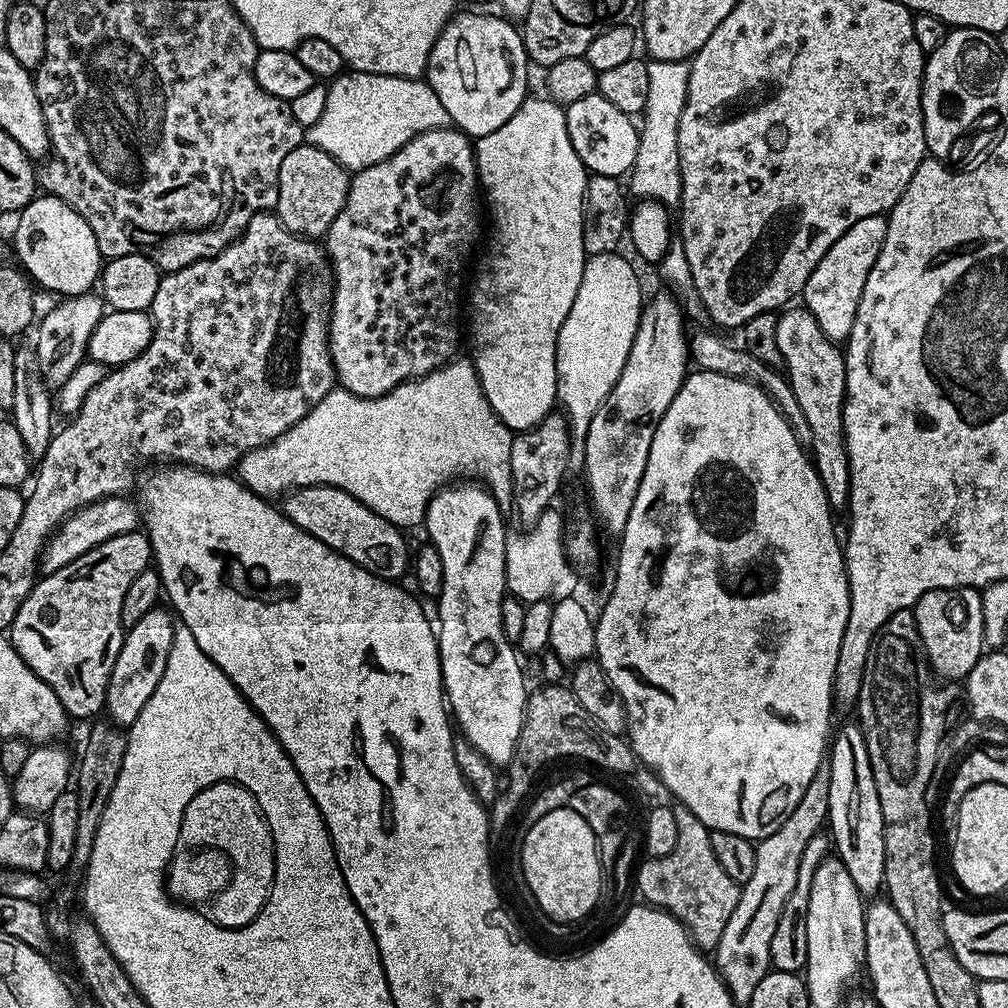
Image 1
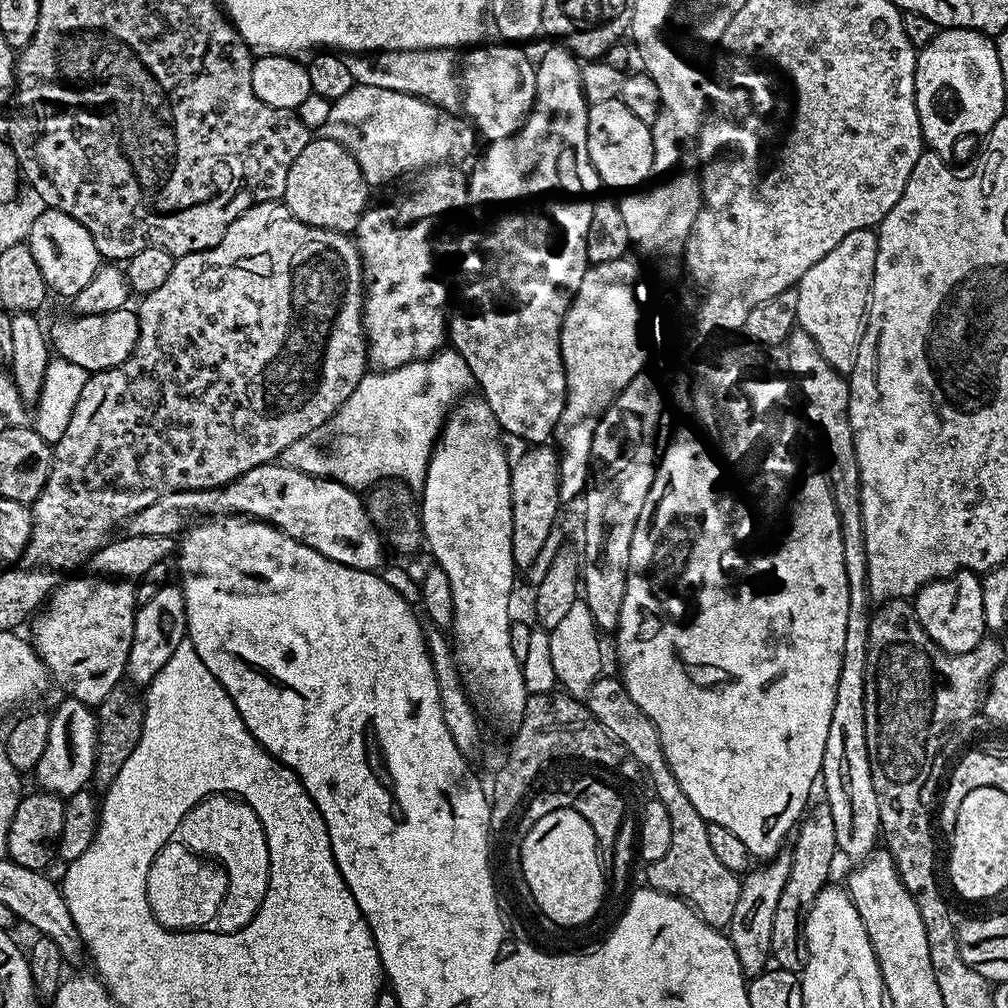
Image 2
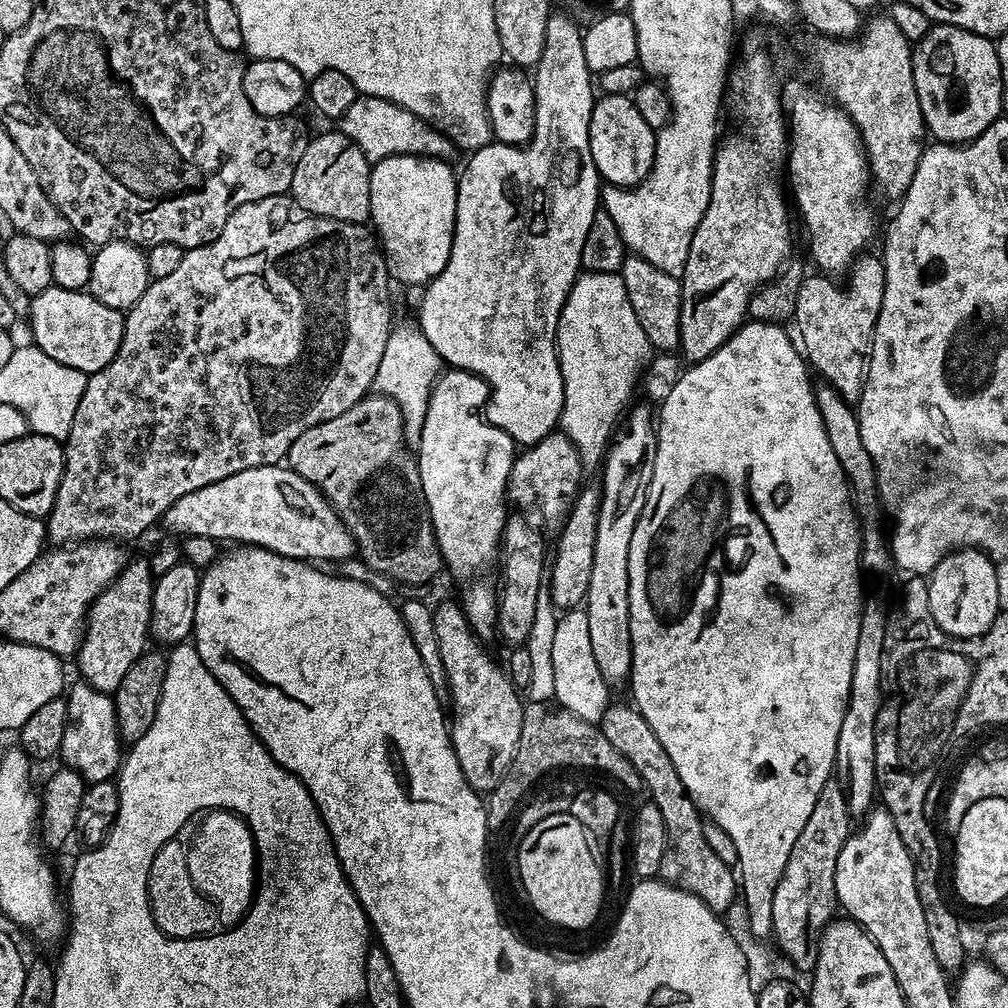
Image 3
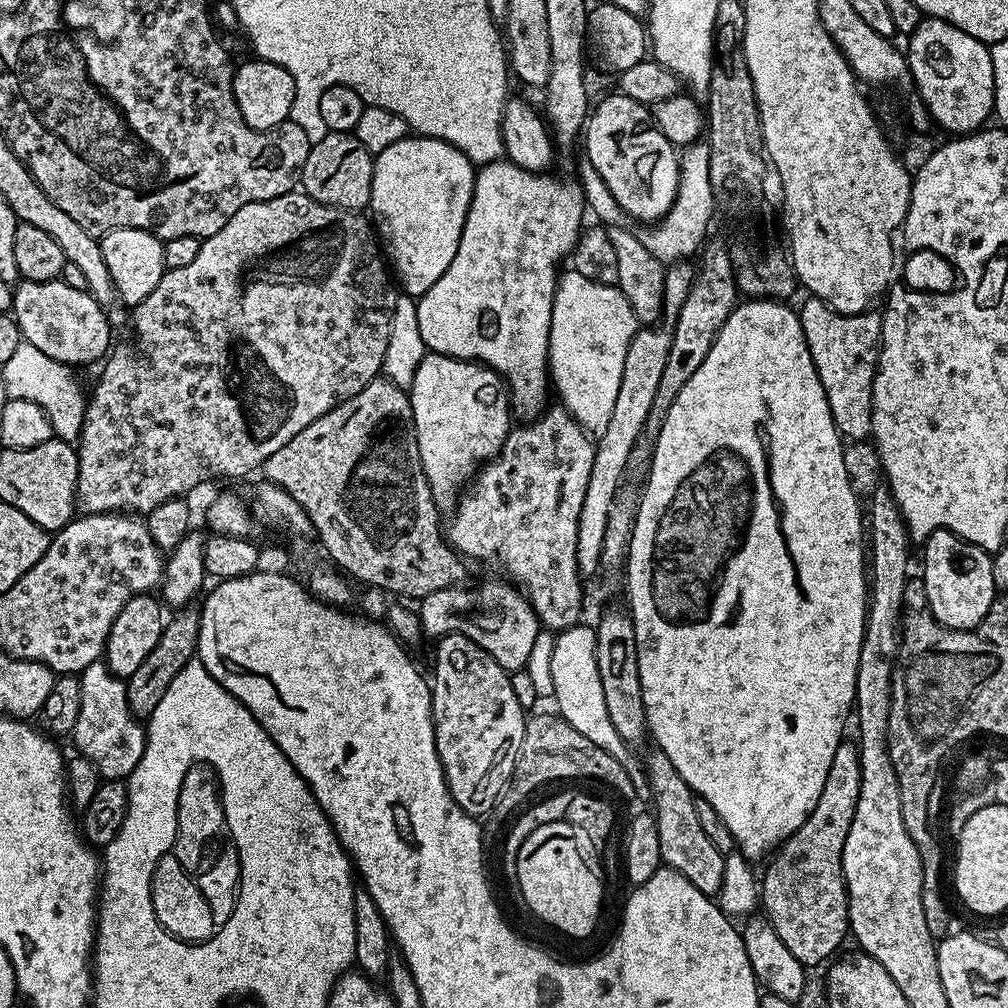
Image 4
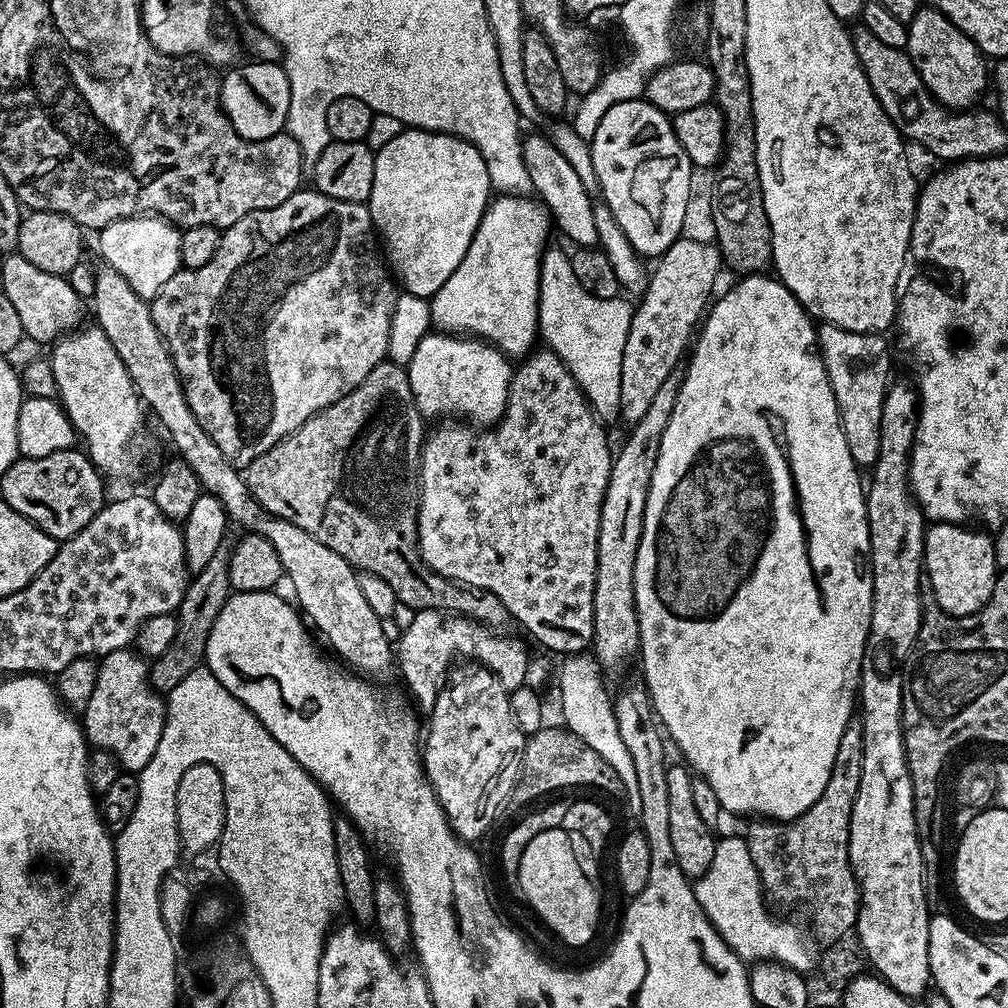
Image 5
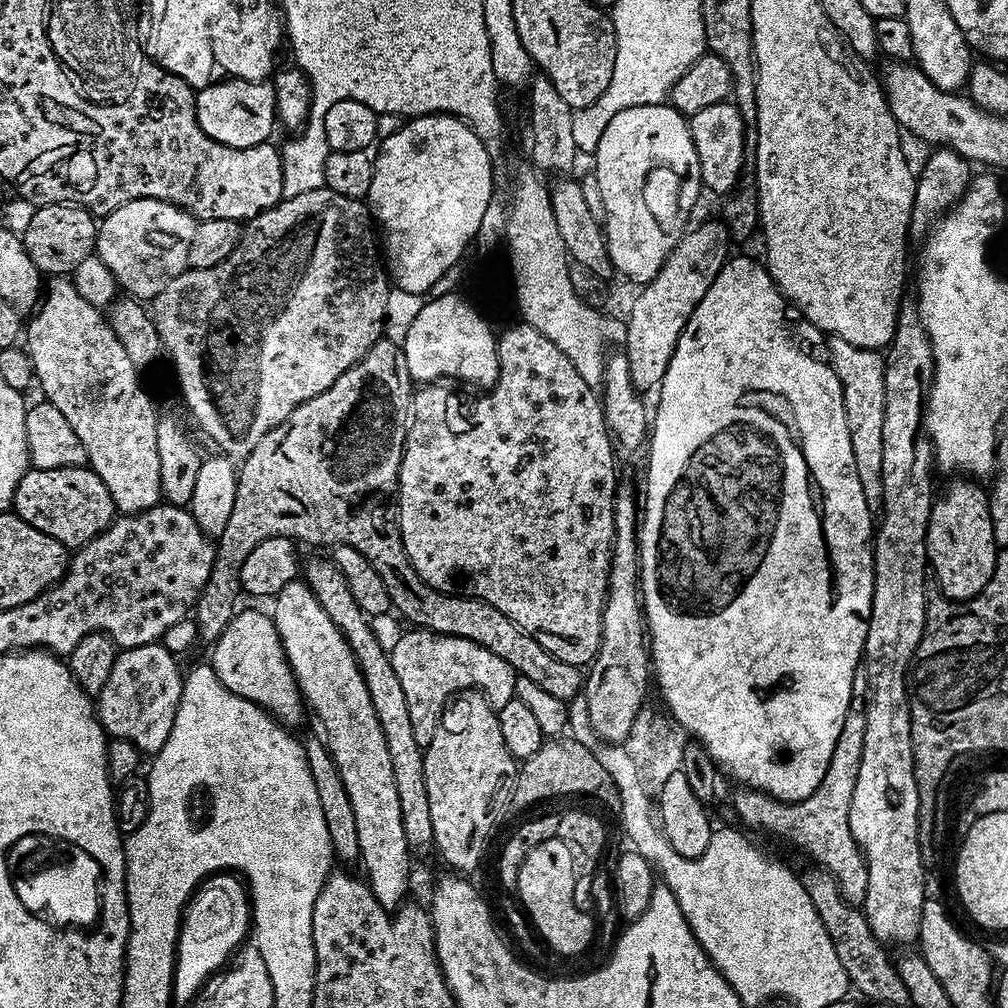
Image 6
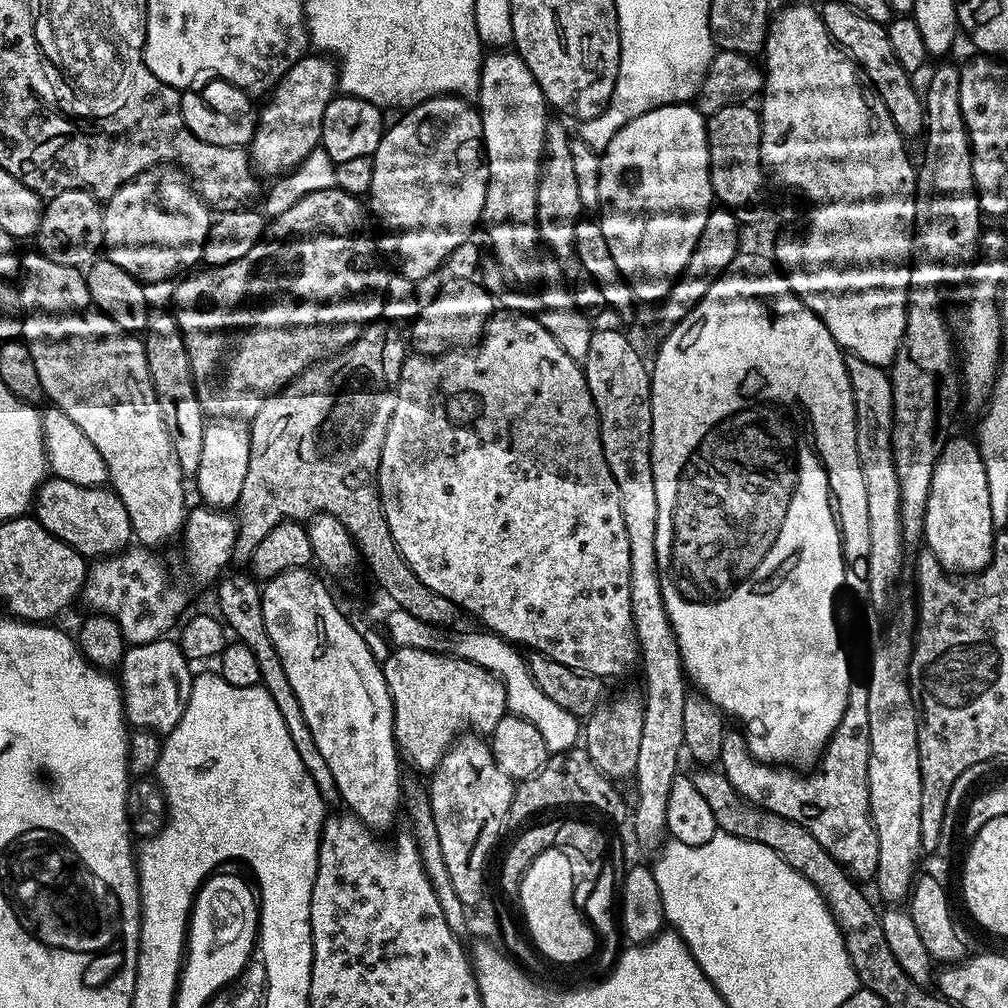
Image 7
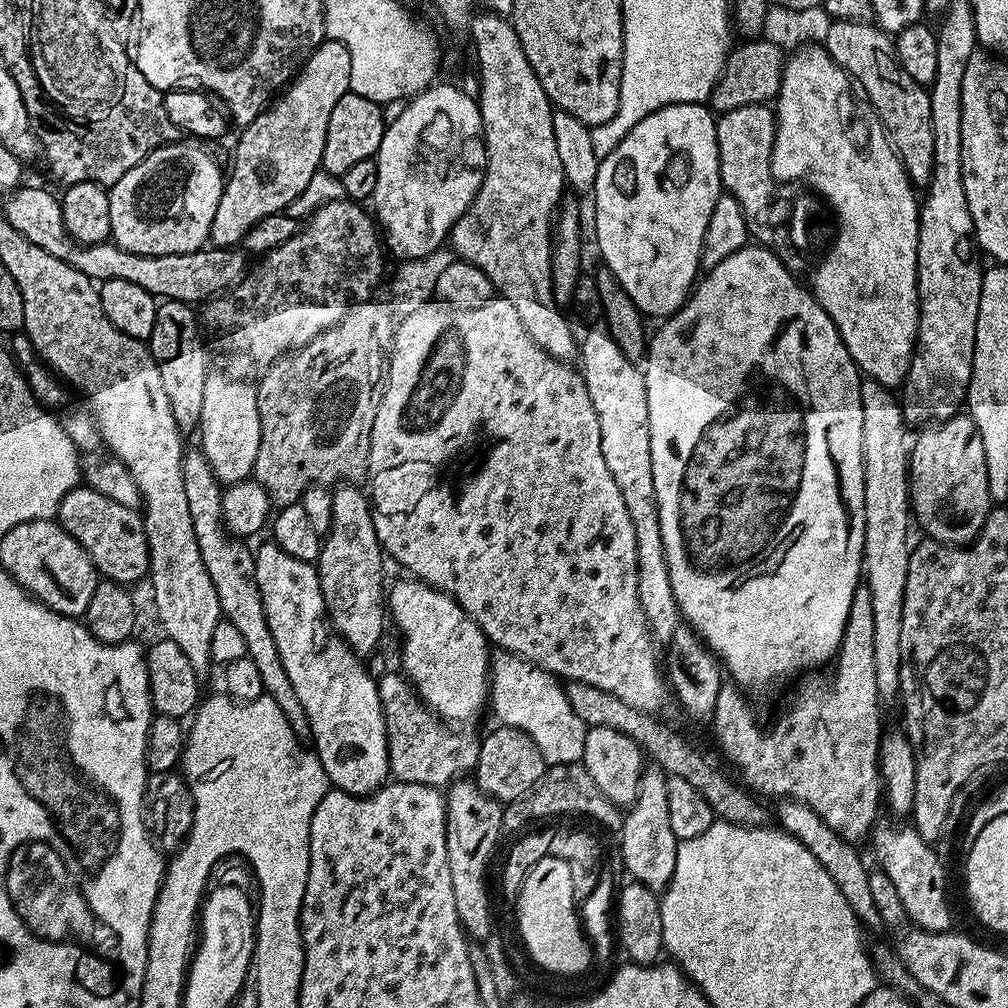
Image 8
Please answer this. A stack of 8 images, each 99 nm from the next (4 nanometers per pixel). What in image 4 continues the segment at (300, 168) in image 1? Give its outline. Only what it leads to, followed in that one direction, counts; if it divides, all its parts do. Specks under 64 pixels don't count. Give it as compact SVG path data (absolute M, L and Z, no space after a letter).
M327 132L322 138L322 142L309 147L304 168L300 171L299 183L302 185L302 191L310 198L335 208L367 209L371 202L373 159L373 153L368 152L366 146L362 146L362 142L358 142L355 134L351 132Z

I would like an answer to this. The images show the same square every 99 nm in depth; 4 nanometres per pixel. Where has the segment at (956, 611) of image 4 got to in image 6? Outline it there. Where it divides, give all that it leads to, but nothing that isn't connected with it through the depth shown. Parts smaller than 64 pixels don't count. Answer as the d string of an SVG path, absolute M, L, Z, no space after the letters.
M960 478L957 484L952 484L944 493L939 493L938 499L933 503L930 522L926 530L926 550L931 575L936 575L939 591L943 592L949 600L969 600L974 598L990 582L996 565L997 546L994 542L994 530L990 522L988 509L988 492L980 489L979 483L968 478Z

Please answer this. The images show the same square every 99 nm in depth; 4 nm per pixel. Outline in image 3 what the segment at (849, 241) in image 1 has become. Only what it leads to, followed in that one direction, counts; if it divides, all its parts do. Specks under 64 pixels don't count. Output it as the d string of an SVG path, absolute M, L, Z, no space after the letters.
M861 254L853 259L846 272L848 285L845 288L839 288L832 281L835 279L824 274L805 278L798 290L794 317L794 325L800 331L798 340L807 363L824 375L823 383L838 390L838 394L849 402L860 399L872 331L882 310L884 261L879 255L868 255Z

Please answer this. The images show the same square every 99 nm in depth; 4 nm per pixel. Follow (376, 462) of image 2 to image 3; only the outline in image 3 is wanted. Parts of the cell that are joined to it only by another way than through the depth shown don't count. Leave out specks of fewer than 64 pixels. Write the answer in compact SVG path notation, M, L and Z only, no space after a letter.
M415 323L400 324L393 327L388 335L386 350L382 350L382 362L378 362L375 391L382 396L389 396L402 410L404 419L404 439L409 442L419 441L422 434L422 422L426 418L426 406L430 402L432 387L442 371L442 361L434 346L426 342Z

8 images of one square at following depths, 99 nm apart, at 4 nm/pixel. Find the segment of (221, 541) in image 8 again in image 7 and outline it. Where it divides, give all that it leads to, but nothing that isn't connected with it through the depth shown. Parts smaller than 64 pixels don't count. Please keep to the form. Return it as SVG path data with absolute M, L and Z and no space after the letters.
M236 572L233 576L225 575L215 585L216 604L220 607L218 616L230 629L237 641L246 645L256 662L256 674L259 683L274 698L278 710L282 713L282 722L286 722L286 730L290 730L290 739L294 741L294 750L298 750L306 770L310 770L310 778L314 778L314 786L318 786L318 794L324 799L325 805L332 806L340 800L340 795L334 782L334 774L330 774L330 766L326 766L326 758L318 751L314 742L314 734L310 734L310 726L306 726L306 718L302 714L302 706L298 706L298 697L290 686L290 677L282 666L282 658L278 658L278 650L274 650L274 642L270 642L270 634L266 634L266 622L262 618L261 585L251 575Z

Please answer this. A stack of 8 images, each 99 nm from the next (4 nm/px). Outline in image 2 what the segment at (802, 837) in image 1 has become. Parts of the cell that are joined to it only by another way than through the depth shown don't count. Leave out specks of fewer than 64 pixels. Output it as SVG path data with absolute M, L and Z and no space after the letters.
M784 850L767 862L756 866L760 868L753 867L743 877L738 907L734 909L734 918L727 926L726 935L738 954L738 962L742 966L745 977L758 976L769 967L772 950L770 934L774 930L774 910L778 906L778 898L782 898L782 886L786 886L791 865L792 853Z

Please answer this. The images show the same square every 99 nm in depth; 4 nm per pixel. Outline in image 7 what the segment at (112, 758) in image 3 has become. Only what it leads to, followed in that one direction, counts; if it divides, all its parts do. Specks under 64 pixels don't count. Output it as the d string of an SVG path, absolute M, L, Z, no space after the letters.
M172 638L131 645L118 667L120 696L124 700L124 719L133 729L167 734L178 726L192 689L193 669L179 643Z

